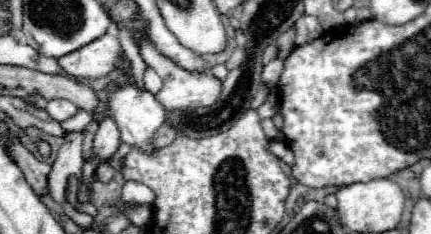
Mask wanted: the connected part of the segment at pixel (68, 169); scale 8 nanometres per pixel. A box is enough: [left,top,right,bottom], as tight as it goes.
[49,131,85,203]

